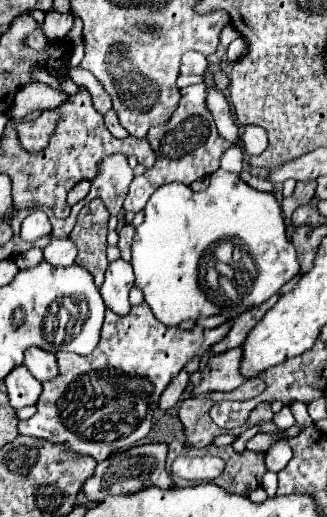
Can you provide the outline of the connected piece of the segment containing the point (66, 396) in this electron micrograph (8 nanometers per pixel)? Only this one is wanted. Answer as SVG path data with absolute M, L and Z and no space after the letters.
M149 304L133 306L129 316L119 318L113 312L105 312L103 322L103 340L89 356L77 356L71 352L57 352L59 374L55 380L43 384L43 394L37 400L37 414L25 422L19 422L19 434L43 438L53 444L63 444L75 456L91 456L101 462L117 450L131 448L135 442L143 440L151 430L151 418L157 410L157 402L165 386L177 372L191 360L191 356L203 356L211 352L213 344L223 340L231 328L231 322L225 322L213 330L195 326L191 330L179 330L177 326L165 326L155 316Z

